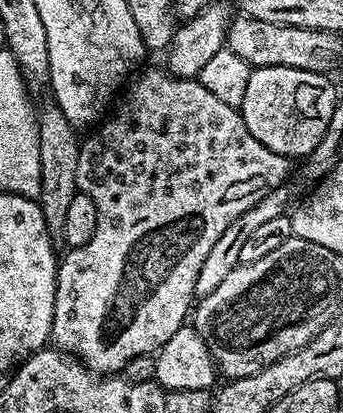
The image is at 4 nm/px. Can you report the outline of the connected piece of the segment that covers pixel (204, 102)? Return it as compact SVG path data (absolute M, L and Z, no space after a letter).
M159 69L144 72L134 84L132 83L125 88L126 96L123 97L122 104L113 108L114 116L111 119L103 118L89 132L91 135L81 140L76 161L76 185L85 195L90 195L92 201L96 201L98 224L96 233L92 233L92 241L88 241L88 245L69 248L63 259L61 256L54 281L54 316L49 338L57 350L79 360L82 366L95 373L118 373L125 363L130 363L141 355L153 356L158 348L165 345L168 337L176 333L176 329L183 327L196 299L194 290L200 265L204 265L204 257L208 257L212 245L220 241L220 233L224 233L224 229L228 229L228 225L232 225L232 221L236 221L240 213L252 209L252 205L259 203L270 190L285 184L288 179L287 156L260 145L260 141L256 141L256 137L248 133L248 125L244 125L241 110L232 105L224 105L220 97L208 93L208 89L204 89L204 85L200 85L197 79L178 79L175 75Z

